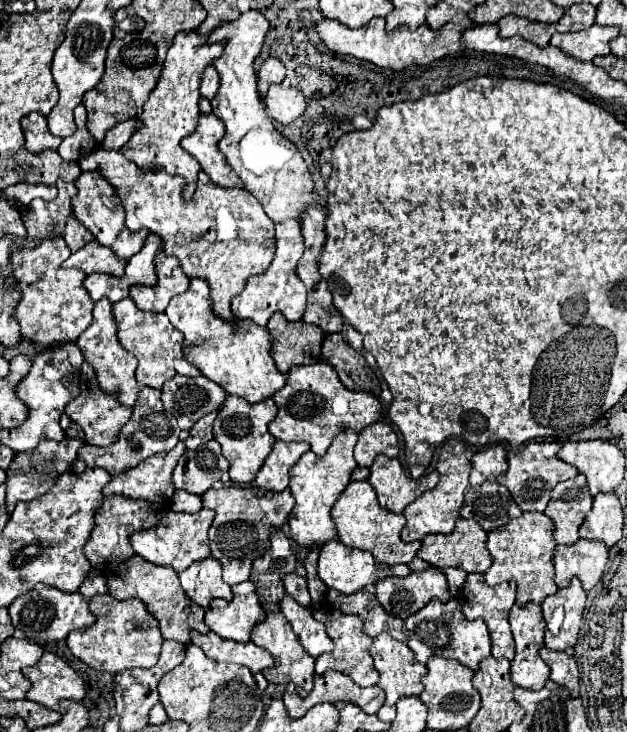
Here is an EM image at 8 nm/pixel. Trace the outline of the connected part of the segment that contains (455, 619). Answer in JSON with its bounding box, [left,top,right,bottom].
[405,598,491,672]

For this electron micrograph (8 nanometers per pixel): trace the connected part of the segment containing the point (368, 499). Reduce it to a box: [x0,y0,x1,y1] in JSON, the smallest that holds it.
[333,482,421,564]

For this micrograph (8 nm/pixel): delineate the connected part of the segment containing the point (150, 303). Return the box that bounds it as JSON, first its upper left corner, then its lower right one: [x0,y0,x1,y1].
[129,250,189,312]

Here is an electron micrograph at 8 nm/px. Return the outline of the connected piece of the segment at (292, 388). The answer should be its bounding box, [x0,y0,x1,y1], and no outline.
[269,362,381,456]

